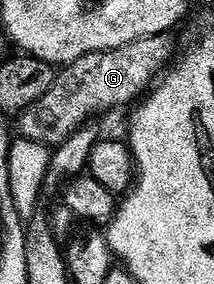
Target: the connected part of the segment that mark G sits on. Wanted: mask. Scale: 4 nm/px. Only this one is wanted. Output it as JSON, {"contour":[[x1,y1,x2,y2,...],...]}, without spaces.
{"contour":[[170,34,145,37,141,41,121,45,121,49,94,51,66,64,56,74,53,89,18,116,18,138,56,149,88,121,99,117,97,115,102,111,111,111,114,107,130,108,136,101,142,100,156,80,172,66,177,50,171,38]]}

